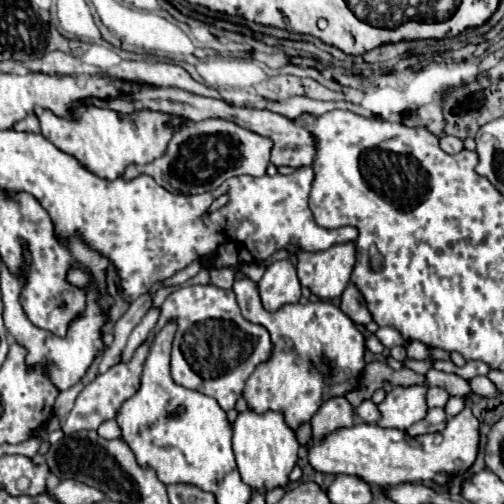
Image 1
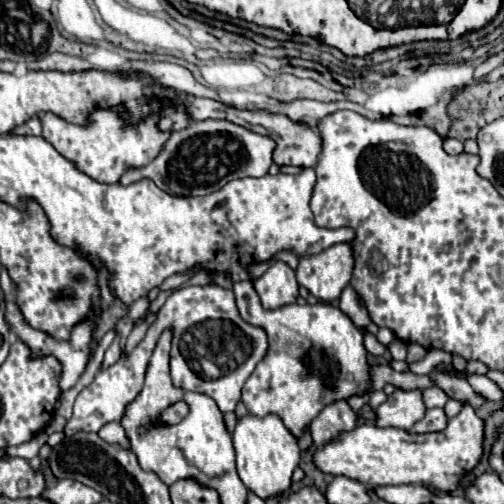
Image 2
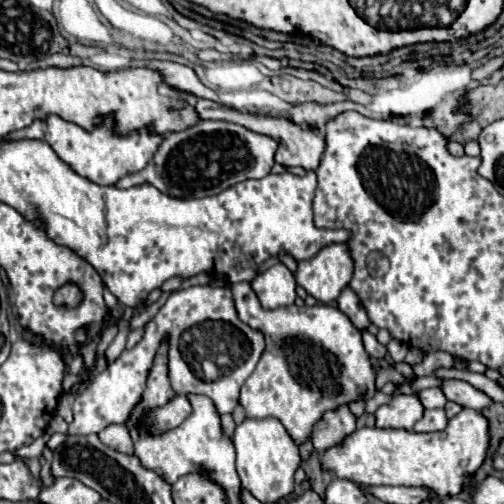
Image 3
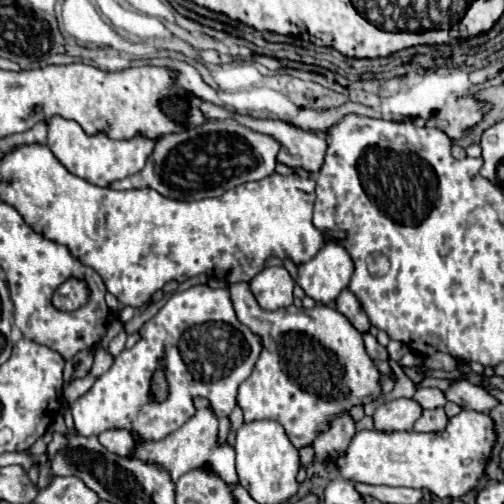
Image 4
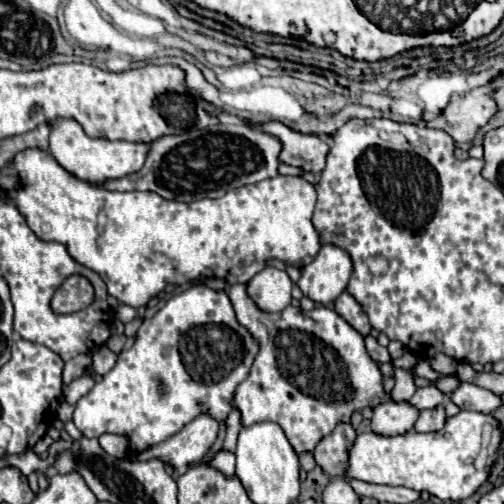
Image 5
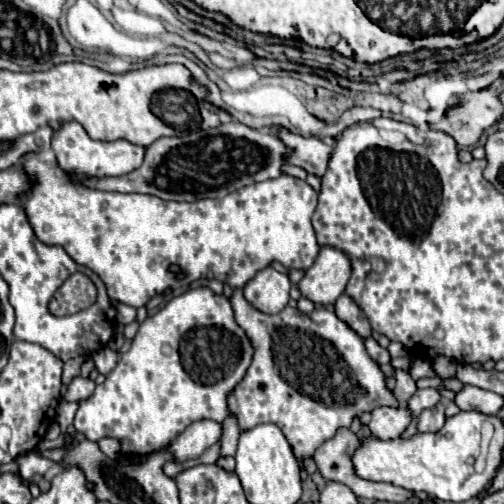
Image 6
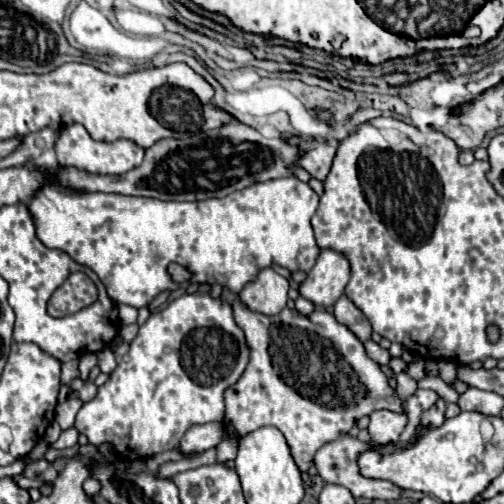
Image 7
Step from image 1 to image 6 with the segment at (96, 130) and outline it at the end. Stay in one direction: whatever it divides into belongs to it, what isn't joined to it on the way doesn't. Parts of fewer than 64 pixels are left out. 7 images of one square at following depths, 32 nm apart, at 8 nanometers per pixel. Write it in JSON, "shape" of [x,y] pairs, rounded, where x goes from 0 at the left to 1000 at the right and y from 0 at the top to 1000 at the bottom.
{"shape":[[[155,242],[123,246],[103,274],[103,298],[111,302],[115,329],[131,341],[155,341],[159,349],[246,349],[270,333],[278,333],[286,317],[286,294],[270,290],[254,278],[230,282],[194,282],[183,278]]]}

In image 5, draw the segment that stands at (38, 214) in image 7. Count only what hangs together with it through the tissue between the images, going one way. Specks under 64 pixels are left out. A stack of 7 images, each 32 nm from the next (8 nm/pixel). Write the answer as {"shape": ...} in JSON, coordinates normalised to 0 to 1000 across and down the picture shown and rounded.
{"shape":[[[48,298],[12,333],[28,333],[44,357],[44,369],[20,381],[20,397],[48,425],[63,460],[83,476],[127,484],[155,524],[187,536],[206,556],[222,591],[266,611],[290,607],[333,563],[361,567],[397,548],[433,552],[456,567],[488,563],[540,512],[560,516],[567,528],[603,532],[635,496],[631,460],[619,448],[627,377],[591,349],[548,349],[468,373],[433,397],[405,393],[369,405],[325,397],[306,381],[218,381],[183,369],[135,345],[83,298]]]}

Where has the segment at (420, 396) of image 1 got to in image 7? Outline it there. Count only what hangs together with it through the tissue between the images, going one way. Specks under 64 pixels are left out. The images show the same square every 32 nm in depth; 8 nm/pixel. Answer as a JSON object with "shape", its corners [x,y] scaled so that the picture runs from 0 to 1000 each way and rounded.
{"shape":[[[770,813],[738,817],[730,841],[734,873],[742,881],[782,881],[794,869],[806,837],[810,837],[806,821],[782,821]]]}

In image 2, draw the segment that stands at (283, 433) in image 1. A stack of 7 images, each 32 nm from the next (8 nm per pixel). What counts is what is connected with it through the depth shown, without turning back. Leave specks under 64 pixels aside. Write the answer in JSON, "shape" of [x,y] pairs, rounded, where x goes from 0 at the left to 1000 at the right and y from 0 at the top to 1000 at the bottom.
{"shape":[[[484,825],[460,861],[468,893],[468,929],[484,964],[520,992],[567,980],[579,964],[579,937],[595,917],[595,889],[587,869],[567,853],[552,825]]]}

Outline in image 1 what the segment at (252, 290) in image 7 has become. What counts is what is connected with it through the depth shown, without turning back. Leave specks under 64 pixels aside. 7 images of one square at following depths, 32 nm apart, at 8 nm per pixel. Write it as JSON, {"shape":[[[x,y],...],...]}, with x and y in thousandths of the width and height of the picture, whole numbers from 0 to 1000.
{"shape":[[[552,516],[532,528],[520,556],[512,560],[512,579],[528,615],[544,619],[563,603],[591,599],[595,560],[587,532],[571,516]]]}

